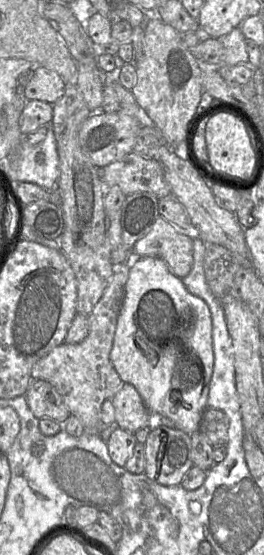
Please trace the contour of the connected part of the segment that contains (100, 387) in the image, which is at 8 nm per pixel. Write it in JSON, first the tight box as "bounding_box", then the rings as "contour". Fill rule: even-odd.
{"bounding_box":[32,264,130,432],"contour":[[[130,264],[113,266],[113,273],[103,291],[103,294],[88,315],[89,333],[84,341],[78,344],[61,344],[55,347],[48,355],[38,361],[32,368],[32,380],[43,379],[53,385],[62,396],[71,414],[76,415],[84,425],[85,431],[99,432],[108,425],[101,421],[101,408],[104,401],[112,399],[120,390],[124,382],[110,361],[118,315],[125,296],[125,287],[129,277]]]}

